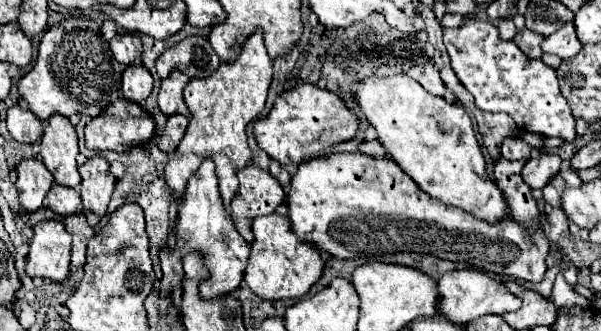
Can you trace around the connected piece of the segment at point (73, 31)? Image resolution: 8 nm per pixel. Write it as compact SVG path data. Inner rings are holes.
M70 17L44 33L38 59L32 71L18 81L18 91L28 101L30 111L42 121L52 113L64 117L96 117L102 109L122 97L122 71L124 67L110 55L110 45L102 37L98 23L86 17Z

